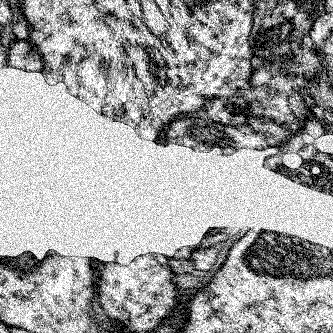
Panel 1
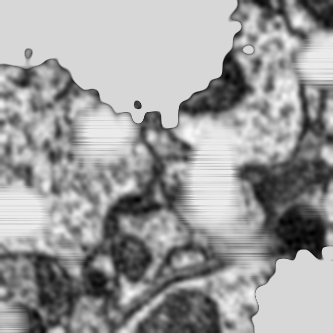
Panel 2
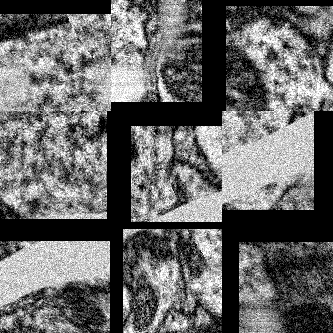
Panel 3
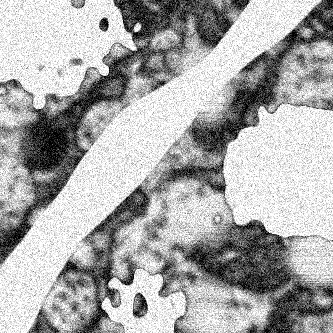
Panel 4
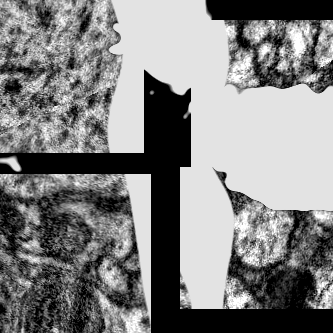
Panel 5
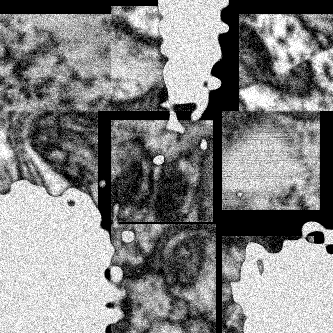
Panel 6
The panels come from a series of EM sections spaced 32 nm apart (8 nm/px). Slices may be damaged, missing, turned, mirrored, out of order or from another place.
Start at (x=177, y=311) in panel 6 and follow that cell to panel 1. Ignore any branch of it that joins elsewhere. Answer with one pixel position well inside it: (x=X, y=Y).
(x=183, y=266)

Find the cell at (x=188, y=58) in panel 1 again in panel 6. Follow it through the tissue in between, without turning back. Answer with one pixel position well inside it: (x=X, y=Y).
(x=37, y=73)

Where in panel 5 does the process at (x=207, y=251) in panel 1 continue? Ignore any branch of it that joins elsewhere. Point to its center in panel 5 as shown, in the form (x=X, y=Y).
(x=113, y=276)

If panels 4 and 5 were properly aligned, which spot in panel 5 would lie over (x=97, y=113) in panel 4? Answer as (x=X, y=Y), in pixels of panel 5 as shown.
(x=249, y=249)

